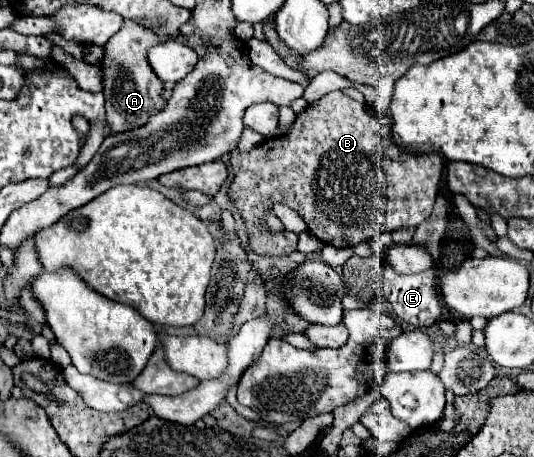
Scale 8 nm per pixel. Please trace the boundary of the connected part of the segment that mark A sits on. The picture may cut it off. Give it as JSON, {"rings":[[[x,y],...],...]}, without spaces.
{"rings":[[[124,20],[124,26],[104,46],[106,56],[102,62],[102,86],[106,96],[108,124],[116,134],[132,130],[128,128],[130,124],[136,126],[146,124],[148,118],[164,106],[164,100],[160,98],[162,80],[156,74],[152,76],[152,68],[146,60],[146,50],[150,46],[156,46],[158,42],[160,40],[156,38],[156,34],[152,34],[148,28],[132,20]]]}

